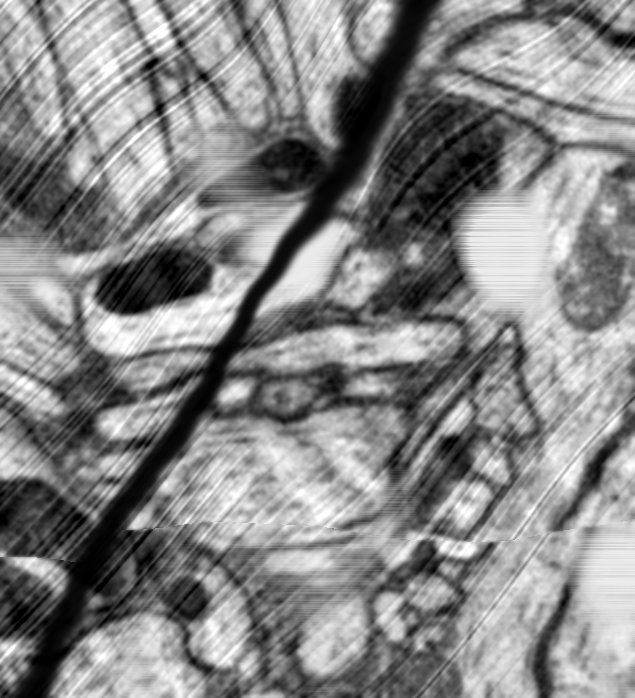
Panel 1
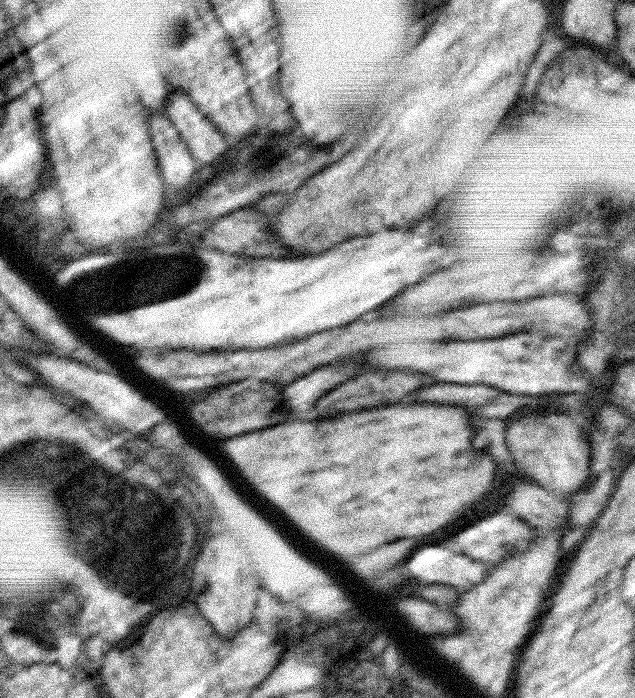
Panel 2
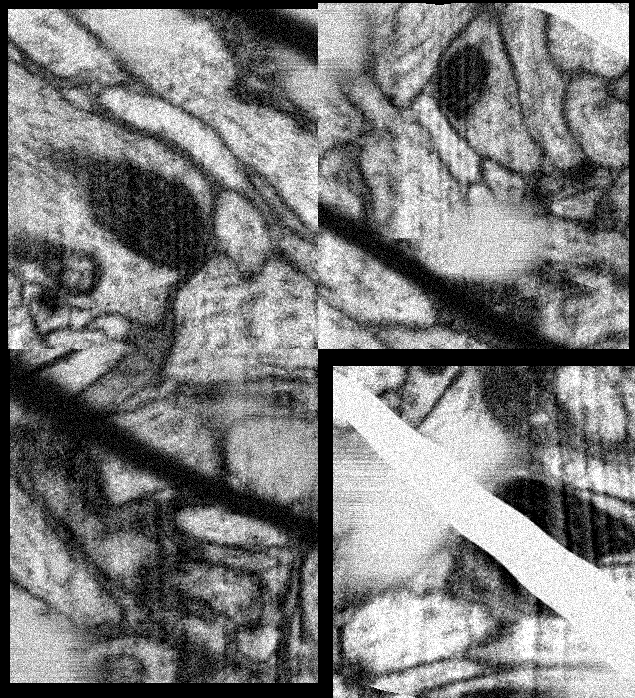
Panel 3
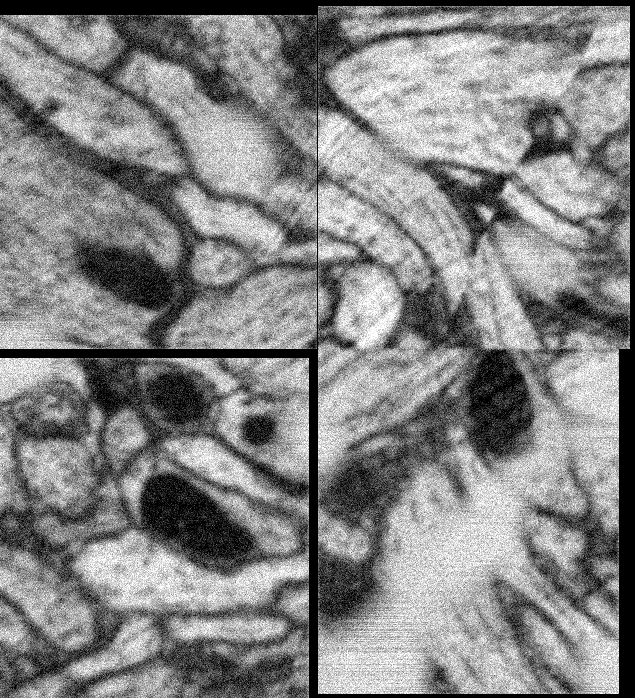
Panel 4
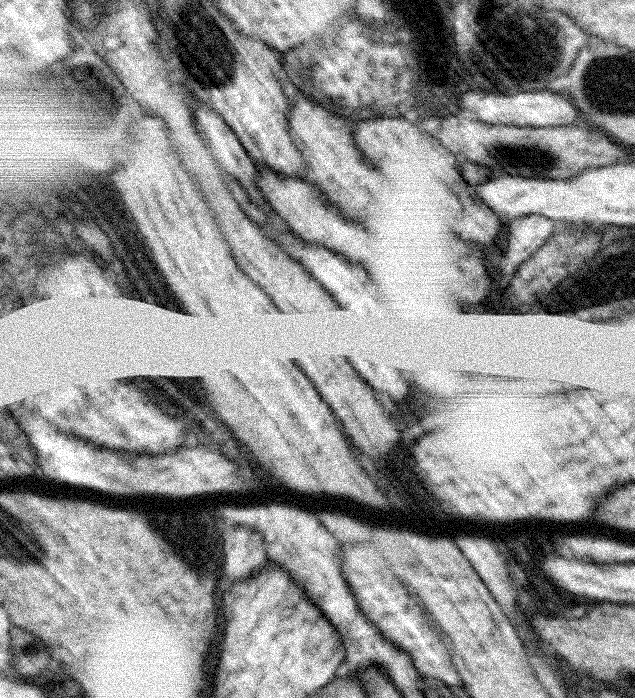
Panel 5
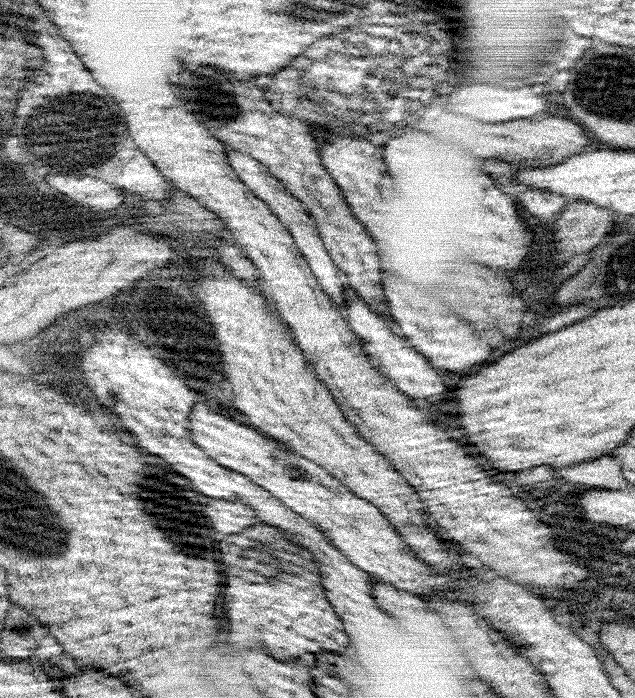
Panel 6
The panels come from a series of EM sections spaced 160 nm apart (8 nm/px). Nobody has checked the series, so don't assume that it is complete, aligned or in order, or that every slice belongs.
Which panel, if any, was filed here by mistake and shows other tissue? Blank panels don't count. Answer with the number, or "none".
none

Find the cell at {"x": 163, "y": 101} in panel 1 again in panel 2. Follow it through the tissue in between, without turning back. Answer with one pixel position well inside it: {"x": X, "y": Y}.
{"x": 178, "y": 165}

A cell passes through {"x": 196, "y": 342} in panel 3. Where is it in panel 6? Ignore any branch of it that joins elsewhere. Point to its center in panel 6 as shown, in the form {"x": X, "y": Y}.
{"x": 276, "y": 603}

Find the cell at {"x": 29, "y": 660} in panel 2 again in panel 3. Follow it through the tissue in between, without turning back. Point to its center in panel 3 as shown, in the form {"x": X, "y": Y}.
{"x": 48, "y": 321}

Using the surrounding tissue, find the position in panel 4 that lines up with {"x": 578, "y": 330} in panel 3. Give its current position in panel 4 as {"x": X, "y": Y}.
{"x": 563, "y": 652}

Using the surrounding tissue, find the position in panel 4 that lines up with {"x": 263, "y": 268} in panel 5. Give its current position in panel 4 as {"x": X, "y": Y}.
{"x": 535, "y": 628}

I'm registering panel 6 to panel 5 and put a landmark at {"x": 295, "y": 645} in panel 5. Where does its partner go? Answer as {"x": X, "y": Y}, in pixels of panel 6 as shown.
{"x": 285, "y": 608}

